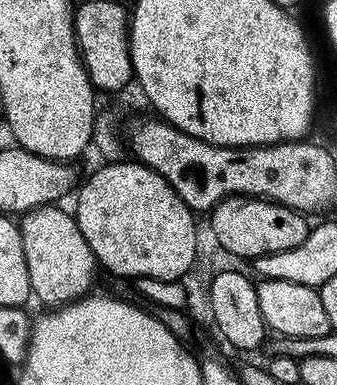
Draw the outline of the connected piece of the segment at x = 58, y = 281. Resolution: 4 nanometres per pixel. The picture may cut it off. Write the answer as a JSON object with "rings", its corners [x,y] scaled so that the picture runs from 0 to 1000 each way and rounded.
{"rings":[[[181,535],[95,540],[59,564],[56,590],[68,618],[68,670],[80,670],[86,756],[101,782],[110,777],[136,790],[136,803],[154,805],[243,777],[273,751],[264,745],[276,738],[276,714],[294,706],[294,688],[214,548],[190,551]]]}

